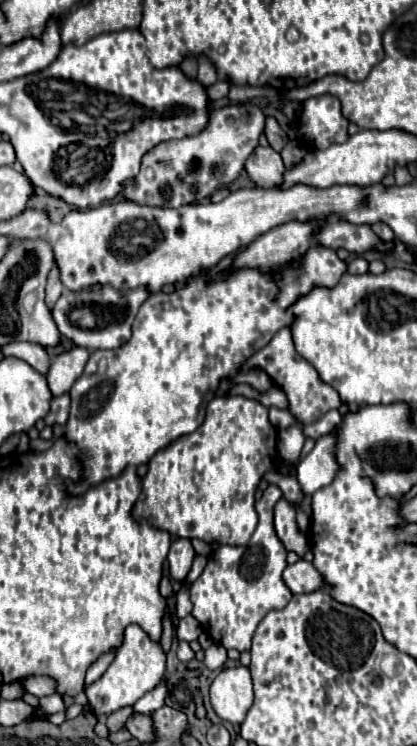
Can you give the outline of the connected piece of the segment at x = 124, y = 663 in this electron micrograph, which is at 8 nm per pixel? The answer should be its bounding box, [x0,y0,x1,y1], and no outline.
[85,624,165,716]

